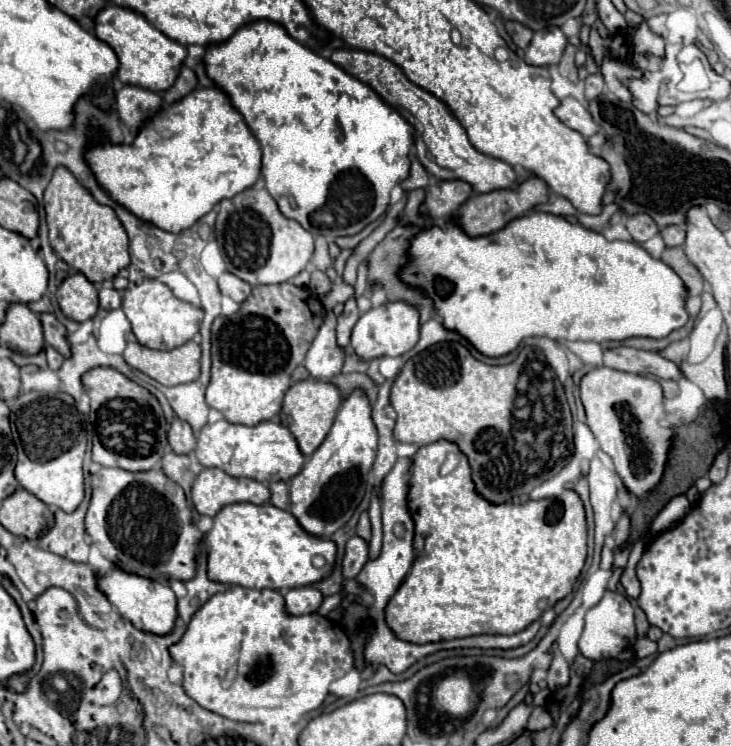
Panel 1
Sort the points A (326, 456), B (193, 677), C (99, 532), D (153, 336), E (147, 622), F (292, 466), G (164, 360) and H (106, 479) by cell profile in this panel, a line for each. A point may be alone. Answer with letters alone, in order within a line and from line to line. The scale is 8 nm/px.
A
B
C H
D
E
F
G

